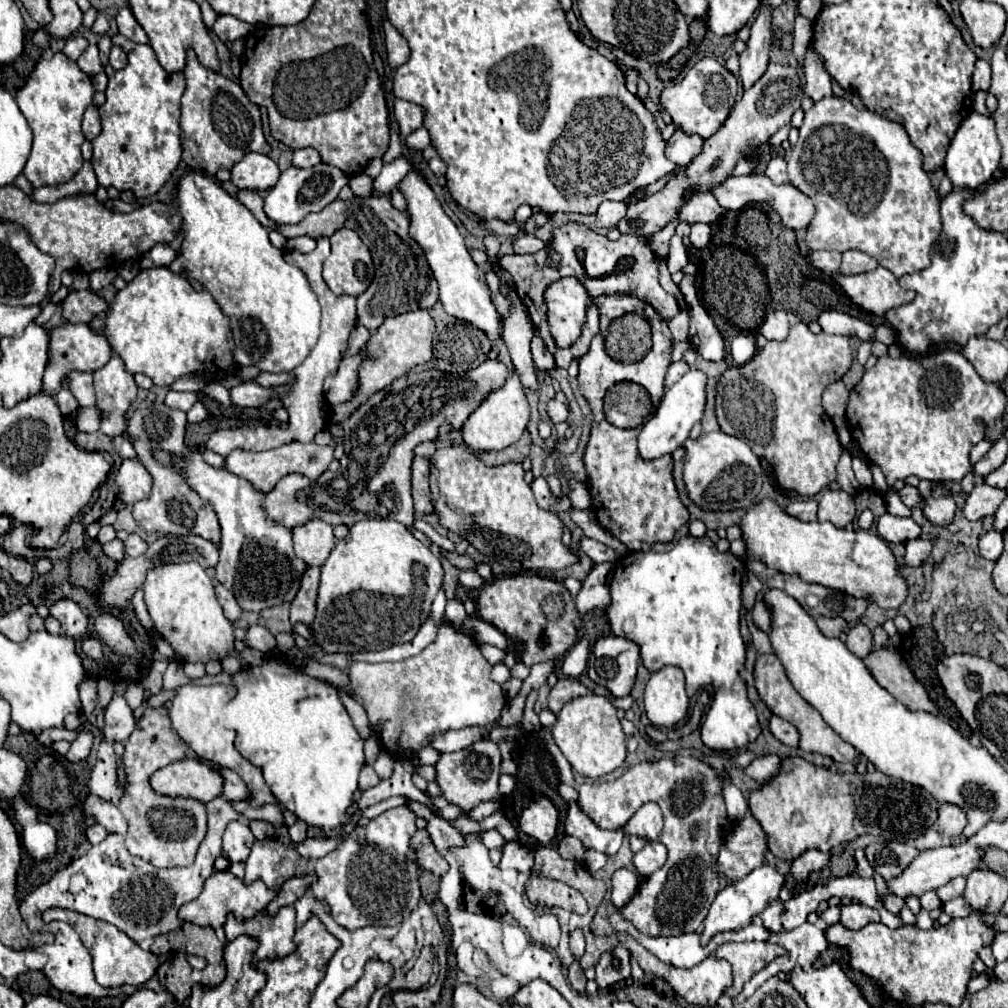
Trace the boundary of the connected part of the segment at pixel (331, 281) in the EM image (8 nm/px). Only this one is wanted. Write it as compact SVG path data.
M341 228L331 238L331 254L323 264L323 280L333 294L359 296L373 282L375 266L357 232Z

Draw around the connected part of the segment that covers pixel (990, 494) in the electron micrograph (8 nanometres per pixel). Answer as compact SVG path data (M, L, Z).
M979 482L979 484L973 488L973 492L969 494L969 498L967 498L967 502L963 504L961 512L963 512L963 516L965 516L967 520L971 520L971 522L981 520L981 518L985 518L985 516L991 516L991 514L999 508L999 504L1003 502L1005 496L1007 496L1005 490L991 488L991 486L987 486L987 484L981 484L981 482Z

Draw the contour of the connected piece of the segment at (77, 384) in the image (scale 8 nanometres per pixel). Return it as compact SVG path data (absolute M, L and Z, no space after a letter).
M69 372L69 390L77 398L79 406L95 406L95 392L93 392L93 378L89 372Z

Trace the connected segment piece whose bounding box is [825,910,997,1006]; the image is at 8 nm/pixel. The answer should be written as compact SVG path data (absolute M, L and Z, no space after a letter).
M973 910L965 918L953 918L949 924L919 930L917 926L887 928L885 924L867 924L861 930L849 930L843 924L827 926L825 938L831 944L845 946L851 954L851 966L867 972L865 976L879 982L885 992L909 1006L921 1006L925 1002L945 1002L959 1006L971 980L973 962L983 946L991 946L997 930L983 922L983 912Z

